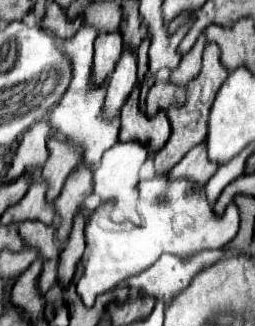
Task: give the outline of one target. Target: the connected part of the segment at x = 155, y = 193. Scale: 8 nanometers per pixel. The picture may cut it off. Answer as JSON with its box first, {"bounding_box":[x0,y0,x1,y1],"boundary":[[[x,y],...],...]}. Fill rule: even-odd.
{"bounding_box":[77,174,239,306],"boundary":[[[169,174],[143,180],[137,214],[137,218],[117,218],[111,202],[103,202],[91,214],[85,228],[91,254],[83,262],[85,272],[77,282],[77,292],[85,306],[93,306],[99,294],[109,292],[129,276],[149,268],[165,252],[187,258],[199,250],[223,248],[239,230],[239,210],[233,202],[219,216],[213,212],[213,204],[207,200],[203,186],[193,186],[193,182],[185,182],[185,178],[169,182]]]}

